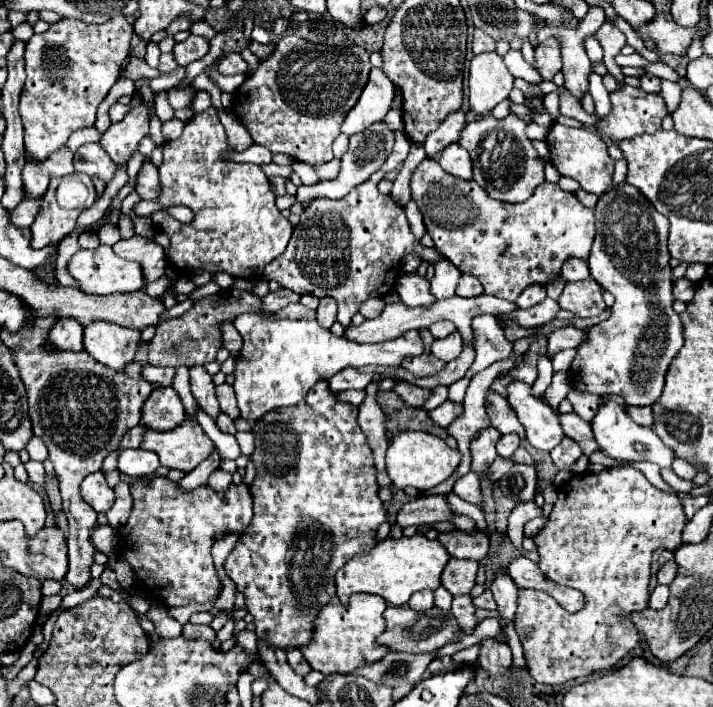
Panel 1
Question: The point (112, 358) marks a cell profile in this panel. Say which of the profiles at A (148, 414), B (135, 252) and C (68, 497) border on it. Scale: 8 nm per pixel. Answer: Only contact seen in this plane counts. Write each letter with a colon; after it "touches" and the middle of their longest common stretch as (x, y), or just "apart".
A: apart
B: apart
C: touches (105, 364)

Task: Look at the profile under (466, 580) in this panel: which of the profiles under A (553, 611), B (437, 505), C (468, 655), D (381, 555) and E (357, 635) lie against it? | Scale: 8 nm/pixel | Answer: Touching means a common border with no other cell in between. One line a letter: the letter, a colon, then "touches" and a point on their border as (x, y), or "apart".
A: apart
B: apart
C: apart
D: touches (443, 570)
E: apart

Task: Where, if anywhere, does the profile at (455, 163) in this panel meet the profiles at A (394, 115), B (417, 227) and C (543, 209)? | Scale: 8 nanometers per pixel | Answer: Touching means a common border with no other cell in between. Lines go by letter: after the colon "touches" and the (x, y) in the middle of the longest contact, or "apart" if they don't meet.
A: apart
B: apart
C: touches (449, 172)

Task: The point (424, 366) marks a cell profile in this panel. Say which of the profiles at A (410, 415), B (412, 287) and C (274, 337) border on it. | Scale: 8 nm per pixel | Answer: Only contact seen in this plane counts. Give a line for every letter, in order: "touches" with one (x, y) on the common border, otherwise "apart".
A: apart
B: apart
C: touches (411, 356)

